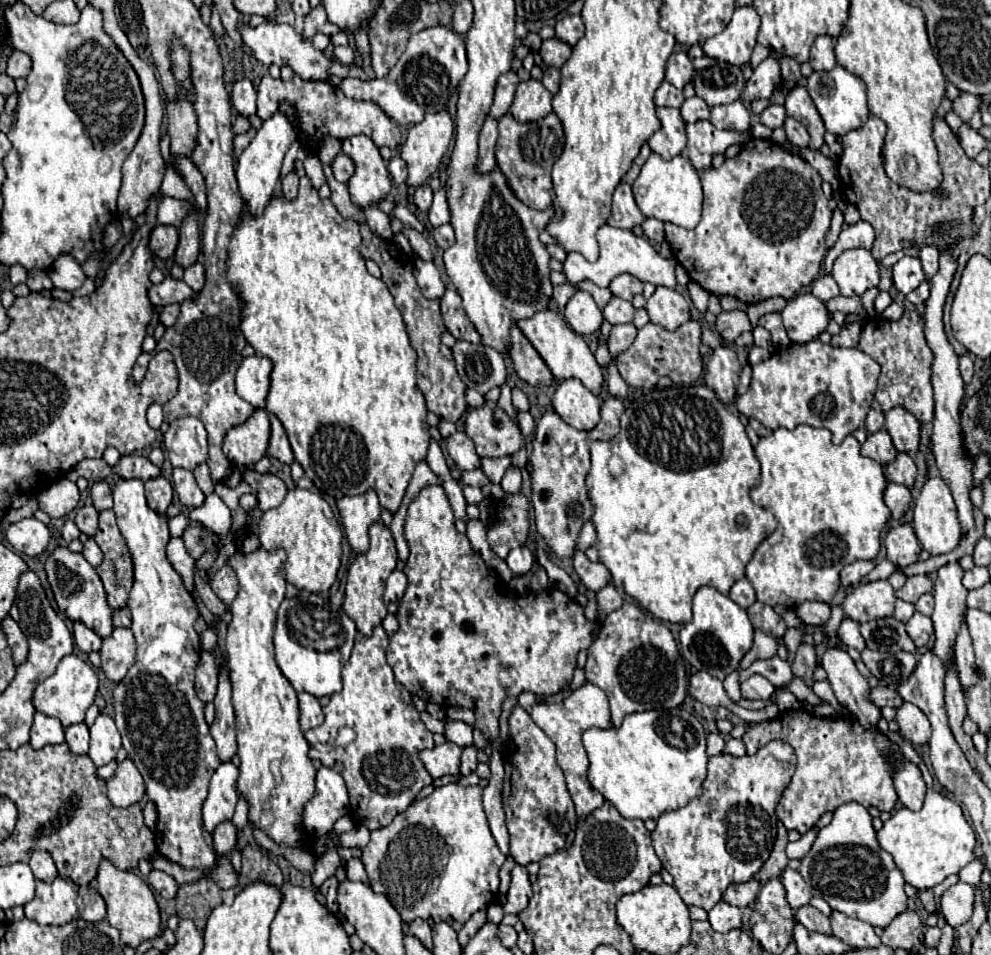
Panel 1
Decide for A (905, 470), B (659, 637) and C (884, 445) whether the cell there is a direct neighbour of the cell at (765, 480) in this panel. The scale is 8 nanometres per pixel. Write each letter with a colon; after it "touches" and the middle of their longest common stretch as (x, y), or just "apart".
A: touches (884, 474)
B: apart
C: touches (869, 457)

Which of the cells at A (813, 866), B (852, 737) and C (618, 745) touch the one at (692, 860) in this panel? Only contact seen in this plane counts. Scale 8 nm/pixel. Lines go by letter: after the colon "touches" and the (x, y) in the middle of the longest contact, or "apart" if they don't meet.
A: apart
B: touches (792, 774)
C: touches (693, 797)

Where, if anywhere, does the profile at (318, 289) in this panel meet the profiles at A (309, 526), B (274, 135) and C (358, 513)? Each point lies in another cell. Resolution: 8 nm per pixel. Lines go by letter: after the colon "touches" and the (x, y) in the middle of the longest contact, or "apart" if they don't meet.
A: touches (320, 493)
B: touches (262, 212)
C: touches (362, 494)

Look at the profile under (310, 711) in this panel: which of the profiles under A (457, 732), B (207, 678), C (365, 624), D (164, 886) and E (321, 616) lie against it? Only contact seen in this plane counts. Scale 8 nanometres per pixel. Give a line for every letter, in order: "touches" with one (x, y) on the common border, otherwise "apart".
A: apart
B: apart
C: apart
D: apart
E: touches (309, 693)

